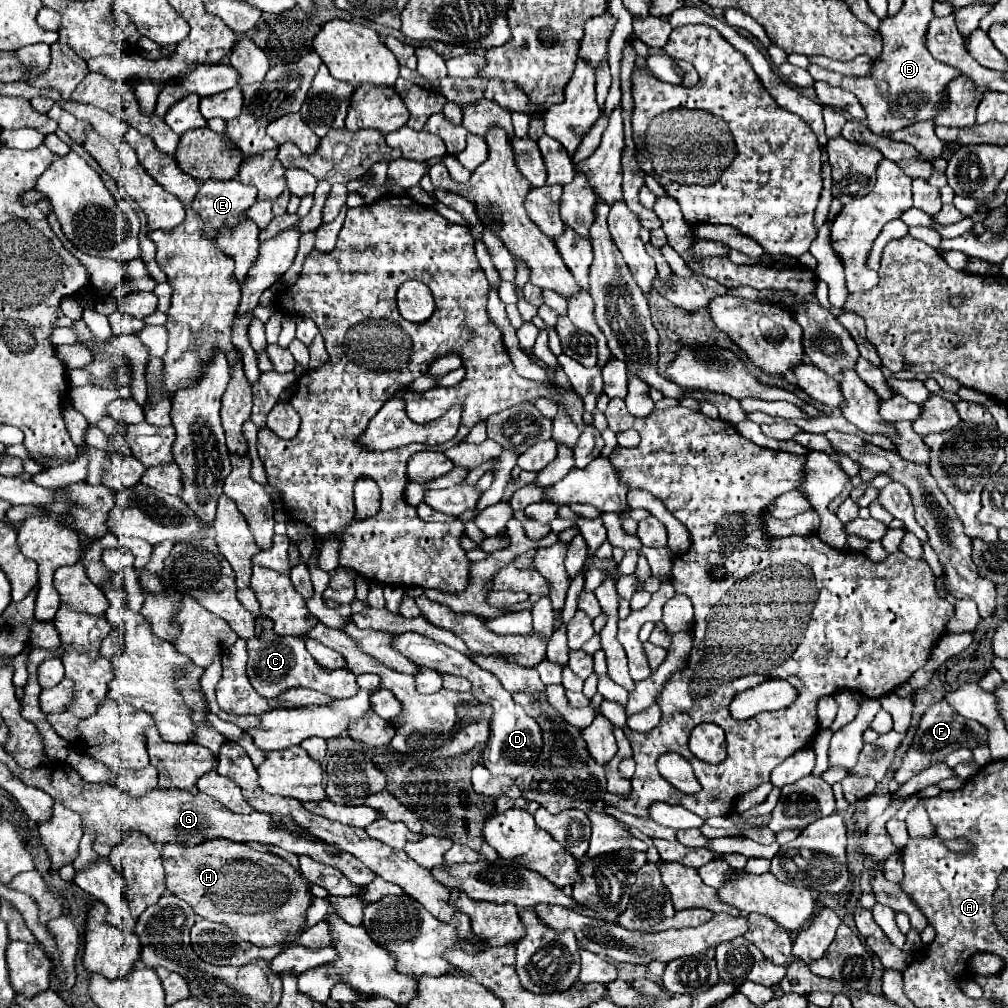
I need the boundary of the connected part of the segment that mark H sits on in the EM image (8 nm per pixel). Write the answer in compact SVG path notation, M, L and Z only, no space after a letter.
M225 838L203 840L193 848L187 848L181 842L167 842L161 846L161 856L167 874L167 888L185 900L201 918L229 926L235 934L255 946L269 946L269 940L281 942L289 932L301 930L305 912L311 904L311 894L301 872L283 858L253 850L243 842L225 842Z

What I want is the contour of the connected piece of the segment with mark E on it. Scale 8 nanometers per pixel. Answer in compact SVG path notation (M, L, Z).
M207 180L199 186L191 208L205 220L205 238L215 242L221 228L235 228L241 222L255 198L257 190L239 180Z

